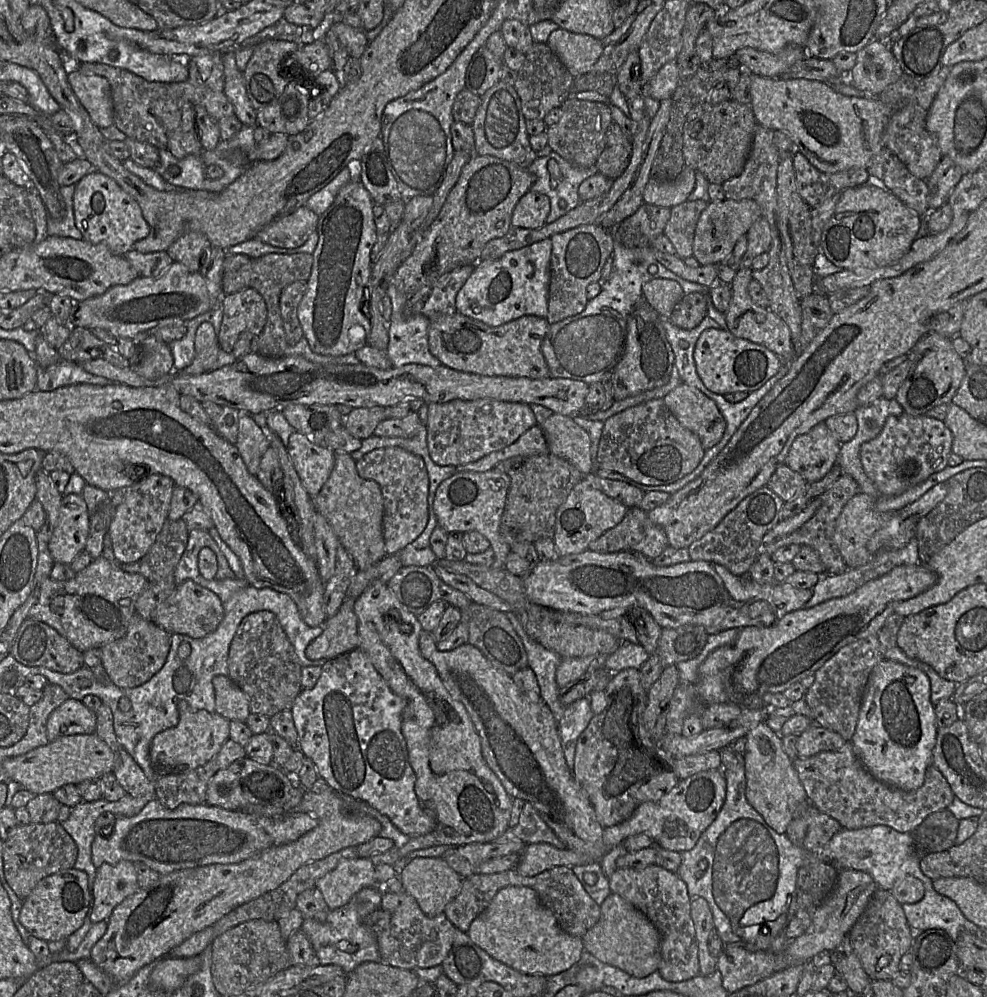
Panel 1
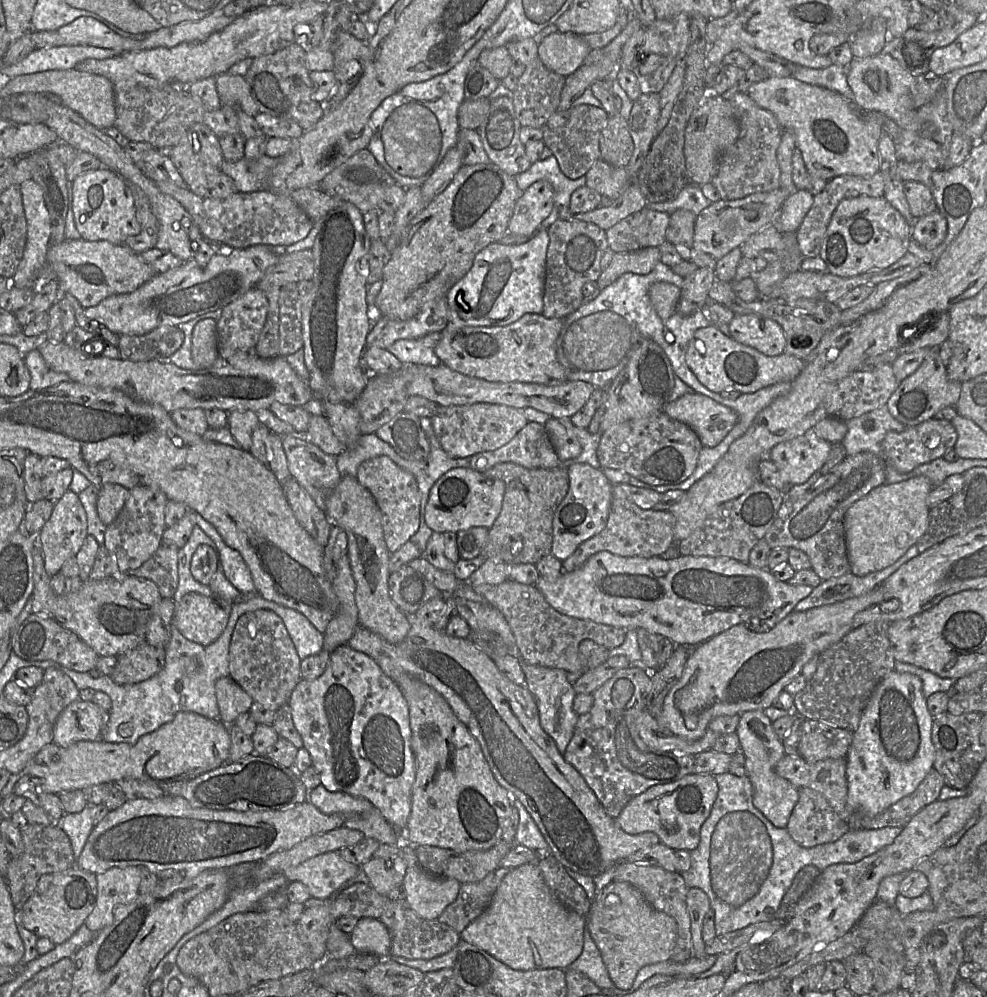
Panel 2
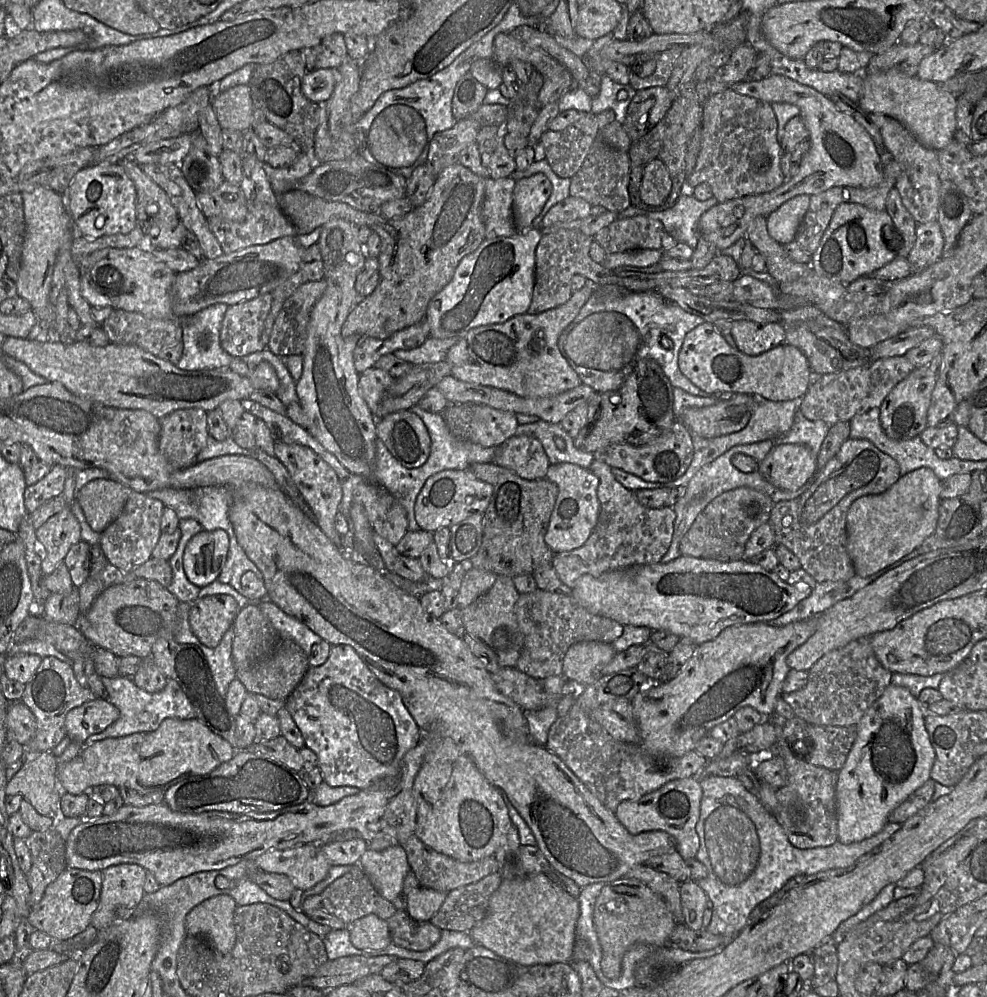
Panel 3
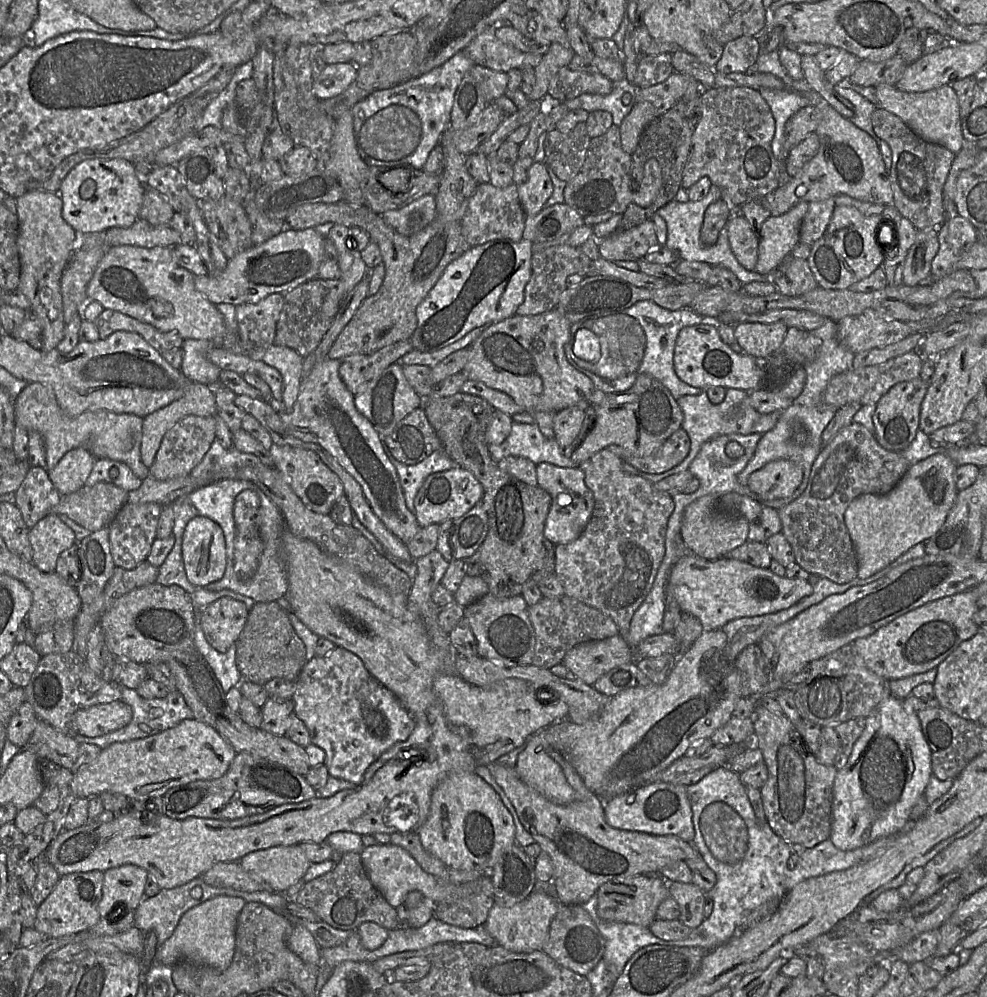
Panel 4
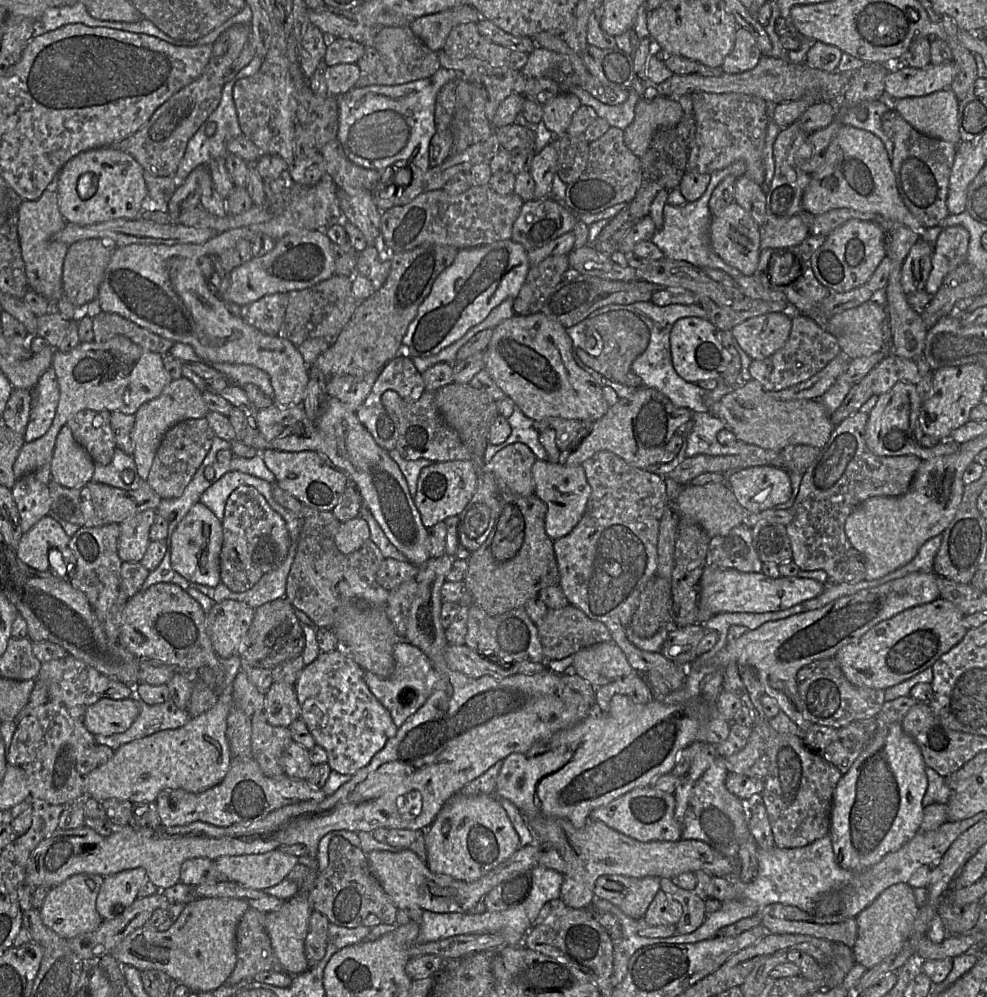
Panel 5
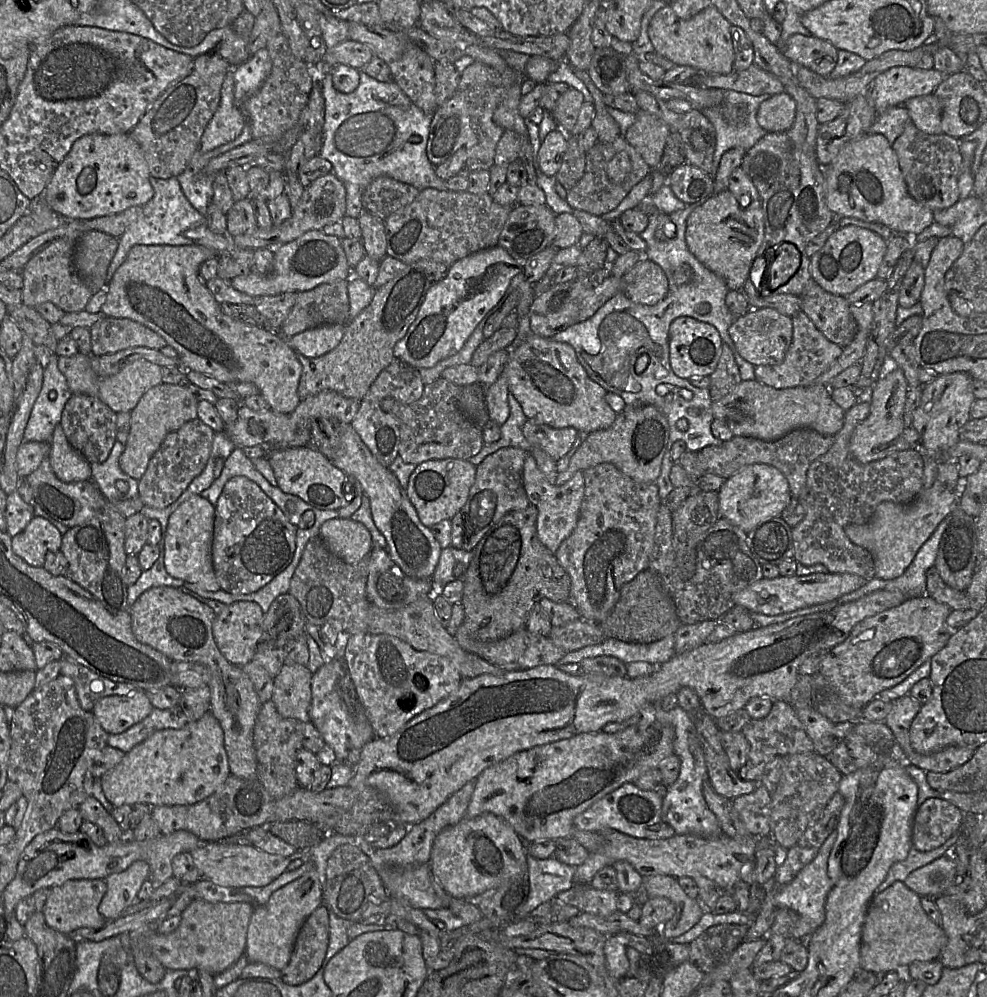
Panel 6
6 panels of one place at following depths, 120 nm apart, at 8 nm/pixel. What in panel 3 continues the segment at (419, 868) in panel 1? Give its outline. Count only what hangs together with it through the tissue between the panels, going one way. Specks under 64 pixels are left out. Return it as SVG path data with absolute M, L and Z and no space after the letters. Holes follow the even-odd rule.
M418 886L408 894L406 912L415 921L428 922L438 912L446 896L446 892Z

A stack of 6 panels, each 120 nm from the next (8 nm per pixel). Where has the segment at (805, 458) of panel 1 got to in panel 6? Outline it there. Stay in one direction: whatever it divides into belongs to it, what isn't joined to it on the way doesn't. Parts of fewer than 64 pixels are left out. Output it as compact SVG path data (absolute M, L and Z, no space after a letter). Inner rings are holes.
M764 463L747 465L726 478L717 491L717 497L720 517L745 533L763 521L780 517L792 498L785 476L774 466Z

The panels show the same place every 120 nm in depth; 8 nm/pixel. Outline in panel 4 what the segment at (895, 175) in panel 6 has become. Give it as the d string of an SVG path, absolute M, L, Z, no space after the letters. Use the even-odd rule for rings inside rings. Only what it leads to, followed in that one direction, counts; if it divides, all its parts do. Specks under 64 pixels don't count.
M810 89L802 94L821 114L821 121L815 132L820 142L818 153L799 174L759 201L773 216L785 214L800 202L821 201L839 194L884 206L894 205L890 174L886 171L877 142L841 115L817 92Z

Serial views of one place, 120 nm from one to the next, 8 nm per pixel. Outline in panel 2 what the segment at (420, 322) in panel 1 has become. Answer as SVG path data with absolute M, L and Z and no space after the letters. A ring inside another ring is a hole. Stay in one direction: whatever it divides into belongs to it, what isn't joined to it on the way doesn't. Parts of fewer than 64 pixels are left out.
M429 333L417 339L400 339L387 349L405 365L439 366L442 361L435 353L440 333Z

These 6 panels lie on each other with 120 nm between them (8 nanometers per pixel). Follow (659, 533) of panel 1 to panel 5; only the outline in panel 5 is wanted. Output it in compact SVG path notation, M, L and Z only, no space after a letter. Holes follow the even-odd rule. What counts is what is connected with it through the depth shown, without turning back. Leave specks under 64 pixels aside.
M600 451L581 465L591 494L585 512L566 536L553 541L553 550L559 570L559 587L570 605L581 610L588 618L604 624L613 641L624 653L634 671L646 674L659 672L672 691L681 689L687 678L687 666L678 665L660 652L647 652L636 648L626 636L631 617L637 608L640 594L647 582L656 575L658 568L658 533L664 510L668 505L665 477L627 464L609 451Z

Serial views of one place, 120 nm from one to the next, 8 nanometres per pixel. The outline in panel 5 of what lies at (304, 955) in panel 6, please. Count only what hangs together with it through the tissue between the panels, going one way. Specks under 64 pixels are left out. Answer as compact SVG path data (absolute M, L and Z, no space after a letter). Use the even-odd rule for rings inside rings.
M317 911L312 912L304 943L308 969L314 968L326 953L329 924L324 914Z

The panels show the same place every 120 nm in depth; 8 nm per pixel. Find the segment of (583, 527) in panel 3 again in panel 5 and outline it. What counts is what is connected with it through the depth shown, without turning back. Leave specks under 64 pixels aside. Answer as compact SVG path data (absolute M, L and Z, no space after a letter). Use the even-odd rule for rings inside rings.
M536 460L532 466L534 494L547 506L545 532L553 541L569 534L581 520L591 488L584 469L580 466L567 467L547 460Z

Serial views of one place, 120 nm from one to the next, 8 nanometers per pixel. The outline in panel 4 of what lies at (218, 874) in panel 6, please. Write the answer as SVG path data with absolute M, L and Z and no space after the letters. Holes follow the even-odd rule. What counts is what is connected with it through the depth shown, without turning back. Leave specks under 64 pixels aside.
M299 845L256 851L238 862L245 871L263 879L275 893L286 892L304 878L312 864Z

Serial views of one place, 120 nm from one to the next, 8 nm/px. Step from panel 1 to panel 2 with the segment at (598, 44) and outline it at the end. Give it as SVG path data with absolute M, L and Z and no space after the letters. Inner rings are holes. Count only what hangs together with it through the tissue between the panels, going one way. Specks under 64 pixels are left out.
M560 31L538 43L538 57L549 69L565 77L579 69L592 49L583 36Z

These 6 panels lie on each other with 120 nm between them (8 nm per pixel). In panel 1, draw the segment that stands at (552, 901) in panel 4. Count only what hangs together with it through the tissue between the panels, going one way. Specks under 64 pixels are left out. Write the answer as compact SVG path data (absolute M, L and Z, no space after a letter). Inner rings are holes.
M526 886L500 889L466 933L494 959L531 975L552 976L567 970L580 959L584 950L582 937L563 931L553 912L540 902L535 890Z

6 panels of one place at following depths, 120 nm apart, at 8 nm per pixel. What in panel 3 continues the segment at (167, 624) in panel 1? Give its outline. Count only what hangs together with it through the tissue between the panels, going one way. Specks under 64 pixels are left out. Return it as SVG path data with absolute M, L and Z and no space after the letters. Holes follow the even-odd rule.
M227 594L196 599L190 606L189 625L202 644L215 648L234 624L239 610L238 602Z

